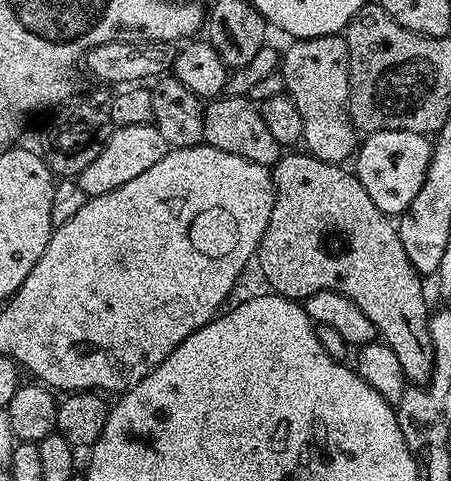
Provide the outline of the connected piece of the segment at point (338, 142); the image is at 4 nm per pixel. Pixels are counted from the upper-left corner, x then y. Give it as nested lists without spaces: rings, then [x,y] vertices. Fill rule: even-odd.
[[[341,34],[296,39],[287,51],[280,55],[280,74],[284,77],[285,94],[300,109],[302,122],[302,143],[309,154],[325,163],[345,164],[346,158],[353,156],[360,146],[360,135],[350,117],[350,58],[348,45]]]

